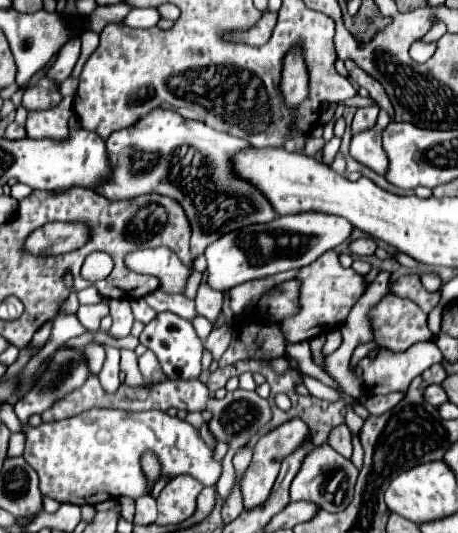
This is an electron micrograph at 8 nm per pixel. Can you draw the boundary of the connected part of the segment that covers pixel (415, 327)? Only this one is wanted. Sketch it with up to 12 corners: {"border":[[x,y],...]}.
{"border":[[388,293],[372,309],[374,341],[358,345],[351,370],[374,347],[404,351],[432,339],[428,315]]}

